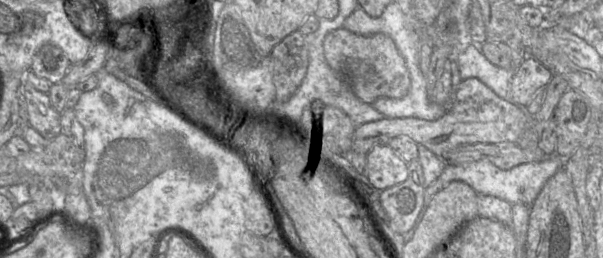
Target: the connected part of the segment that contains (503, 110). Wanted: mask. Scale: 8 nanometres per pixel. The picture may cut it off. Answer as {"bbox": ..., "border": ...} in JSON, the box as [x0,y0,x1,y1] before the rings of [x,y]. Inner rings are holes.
{"bbox":[352,78,531,157],"border":[[[468,78],[460,81],[453,101],[439,119],[383,118],[361,124],[354,130],[352,149],[366,155],[375,145],[387,145],[388,141],[394,137],[406,136],[442,157],[465,144],[516,143],[525,131],[531,116],[525,108],[511,100],[498,97],[477,78]]]}

